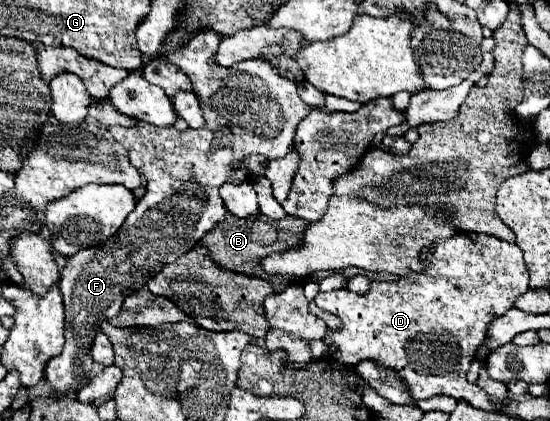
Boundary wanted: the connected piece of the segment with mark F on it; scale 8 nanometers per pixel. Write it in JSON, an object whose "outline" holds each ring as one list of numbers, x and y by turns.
{"outline":[[199,31,183,49,167,55,171,63,179,65,185,71,195,87,195,95,199,97,201,109,205,113,203,129,187,129,183,133,177,133,175,127,155,127,145,121,137,121,137,127,131,129,109,127,115,141,119,141,127,149,131,165,147,177,147,193,137,201,137,207,125,219,123,229,111,235,111,239,107,239,103,245,83,249,77,255,69,257,61,271,63,285,59,279,59,289,65,303,65,347,63,353,59,357,53,357,45,369,45,379,53,389,51,397,55,399,65,397,69,391,77,393,79,387,89,383,83,379,89,379,89,373,93,369,89,349,99,331,99,323,103,319,109,319,111,315,119,315,125,297,139,291,151,277,155,277,159,273,159,267,173,263,183,253,197,247,205,233,225,219,227,209,225,203,221,203,219,187,223,183,239,185,249,181,249,171,243,165,243,159,247,155,265,155,271,161,287,155,287,151,293,147,293,135,299,121,305,119,311,111,311,107,301,101,297,83,281,77,269,59,249,59,237,63,235,67,221,67,219,63,215,63,213,55,217,51,217,39,219,37,211,31]]}

